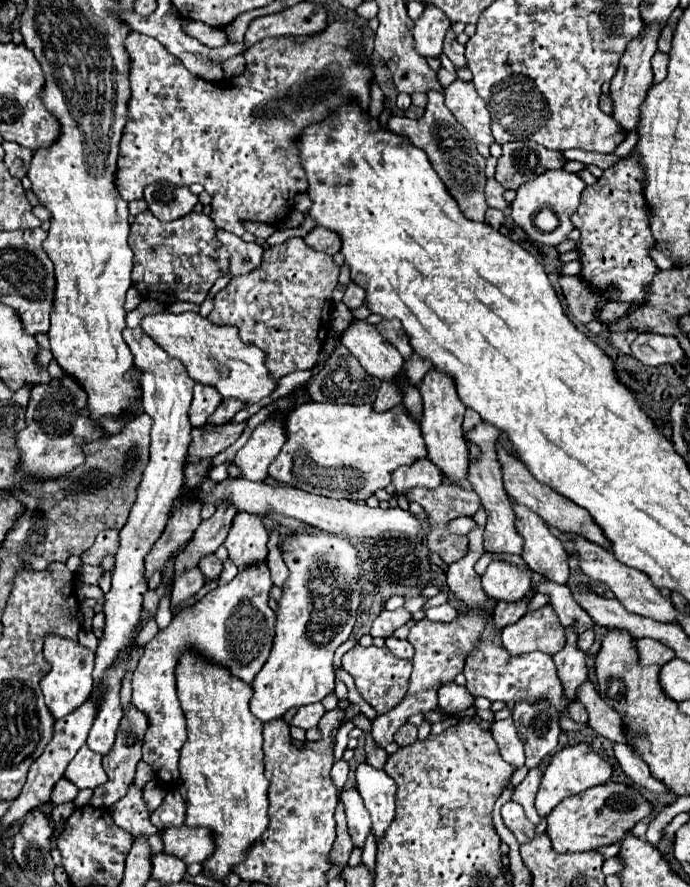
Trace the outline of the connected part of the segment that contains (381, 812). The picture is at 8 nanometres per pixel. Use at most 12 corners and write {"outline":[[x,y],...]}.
{"outline":[[370,765],[356,771],[376,841],[394,819],[396,783]]}

